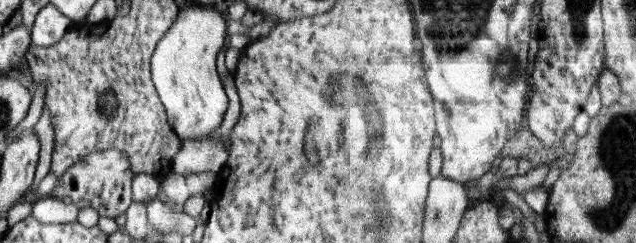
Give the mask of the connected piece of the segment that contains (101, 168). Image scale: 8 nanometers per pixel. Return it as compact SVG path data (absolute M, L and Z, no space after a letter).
M118 149L92 152L79 162L70 166L57 181L52 195L54 199L68 197L78 210L94 208L100 217L118 218L126 213L132 199L132 180L134 173L130 169L130 157Z

